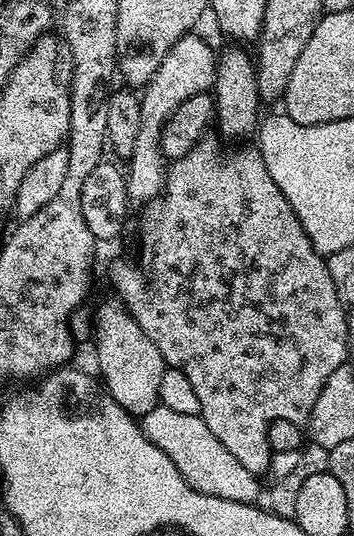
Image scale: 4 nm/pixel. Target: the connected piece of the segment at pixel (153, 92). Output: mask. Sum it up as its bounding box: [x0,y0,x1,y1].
[126,33,217,205]

